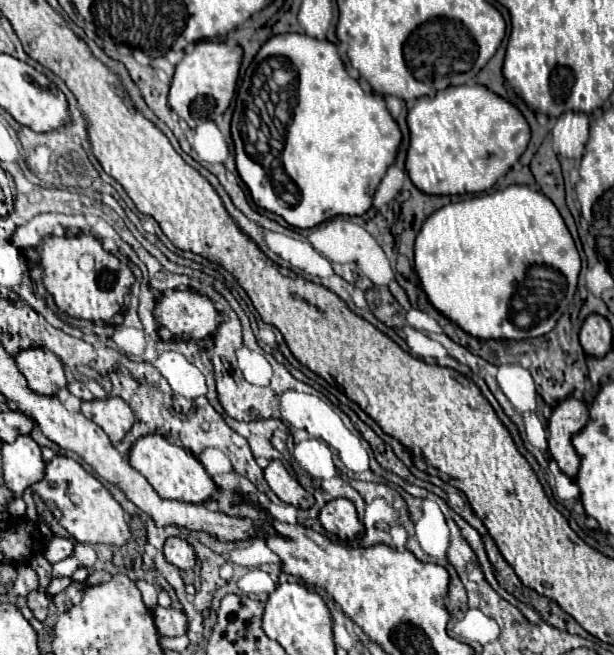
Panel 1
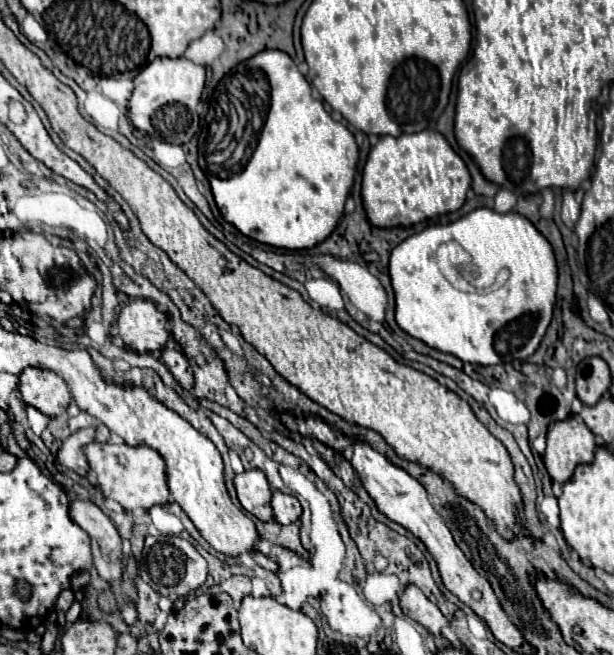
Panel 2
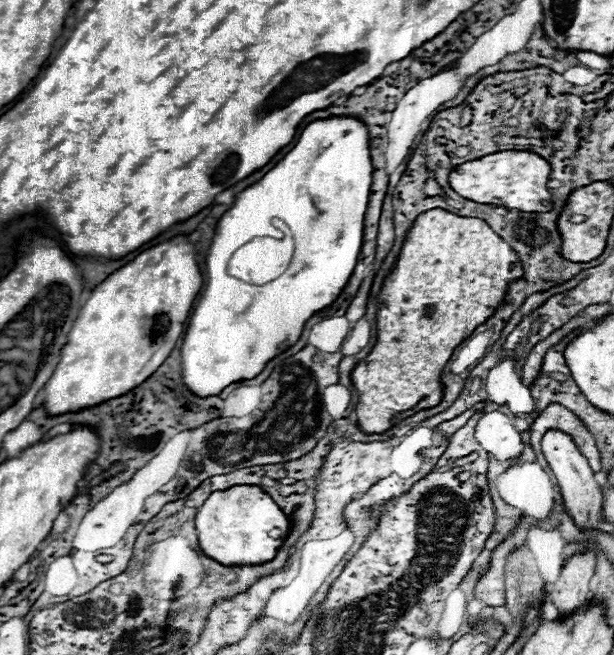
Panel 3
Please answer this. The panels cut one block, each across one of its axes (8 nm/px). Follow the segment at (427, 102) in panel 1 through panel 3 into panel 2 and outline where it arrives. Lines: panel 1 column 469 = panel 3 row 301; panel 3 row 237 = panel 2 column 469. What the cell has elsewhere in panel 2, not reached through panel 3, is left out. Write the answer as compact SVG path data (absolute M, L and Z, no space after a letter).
M426 130L398 138L380 136L362 172L362 206L374 228L414 226L422 220L458 210L466 200L468 188L468 168L442 134Z

